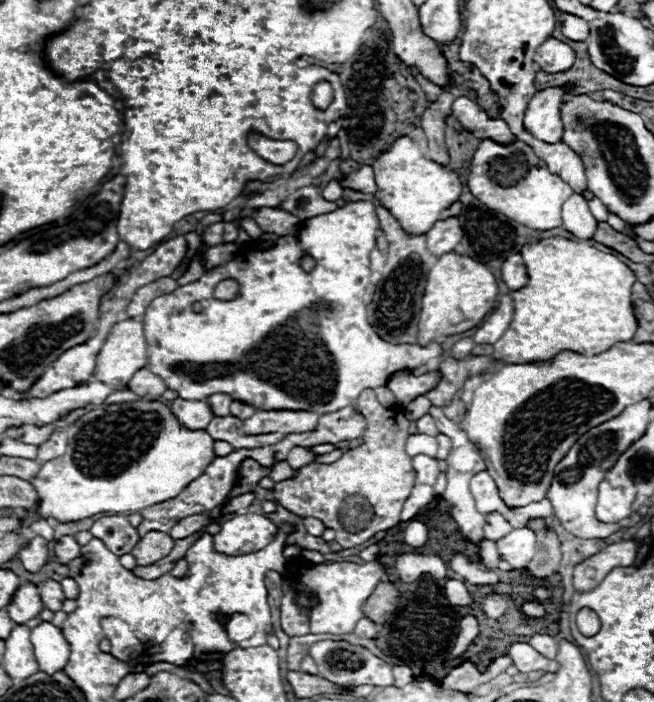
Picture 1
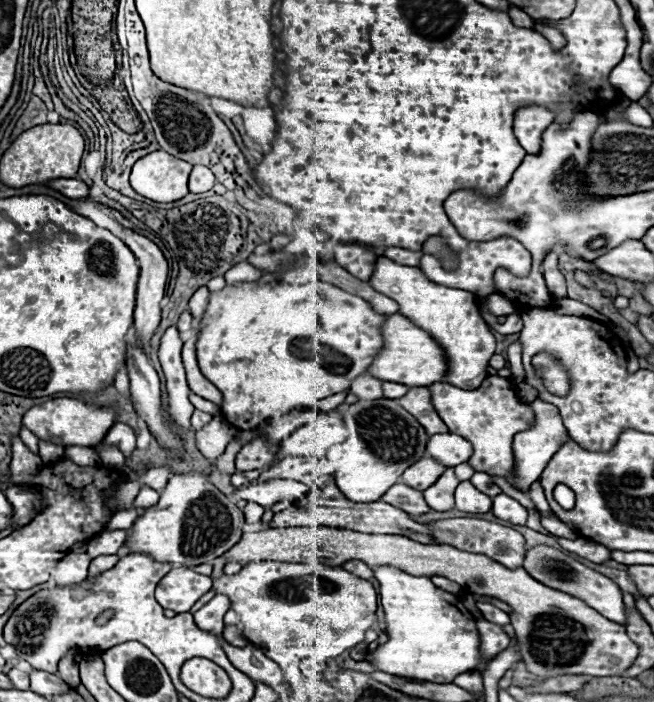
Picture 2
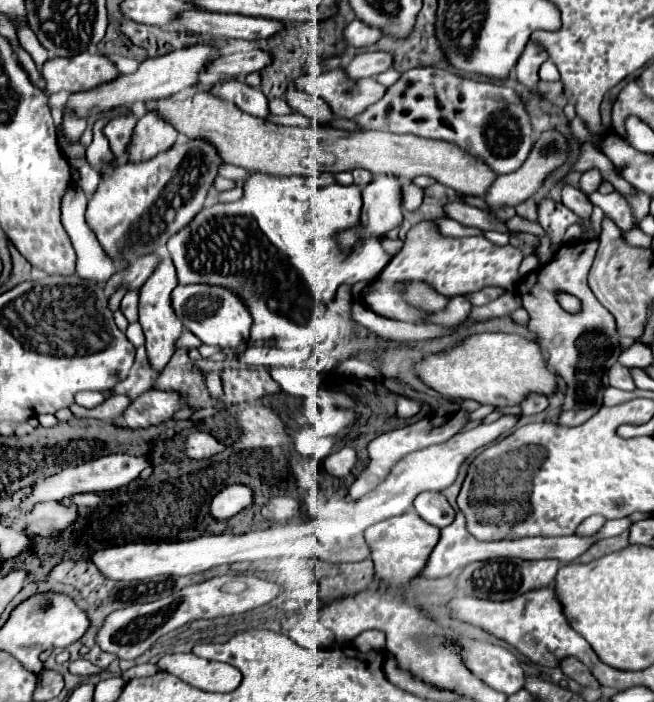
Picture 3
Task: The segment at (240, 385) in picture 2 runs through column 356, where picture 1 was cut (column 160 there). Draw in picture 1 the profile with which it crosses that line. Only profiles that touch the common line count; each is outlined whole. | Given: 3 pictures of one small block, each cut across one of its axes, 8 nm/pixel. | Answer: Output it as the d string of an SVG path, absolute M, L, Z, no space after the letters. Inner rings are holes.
M370 200L348 202L332 211L318 214L318 218L308 218L306 222L300 220L300 242L286 236L278 238L278 244L266 252L240 250L238 258L232 258L226 266L204 274L198 282L154 298L146 310L146 318L142 318L150 350L148 368L166 382L168 390L178 392L178 396L186 400L226 392L258 410L314 410L318 414L328 414L352 404L364 388L384 386L398 370L414 370L442 358L444 350L438 342L432 342L426 348L420 348L418 344L388 344L372 330L366 320L366 312L368 314L367 306L373 297L370 294L368 298L366 290L368 286L378 286L378 282L372 284L370 252L376 248L380 220ZM302 252L316 260L316 268L310 274L306 274L298 264ZM226 278L234 278L238 282L240 294L234 300L216 300L212 292L216 284ZM194 302L202 304L200 314L192 312Z

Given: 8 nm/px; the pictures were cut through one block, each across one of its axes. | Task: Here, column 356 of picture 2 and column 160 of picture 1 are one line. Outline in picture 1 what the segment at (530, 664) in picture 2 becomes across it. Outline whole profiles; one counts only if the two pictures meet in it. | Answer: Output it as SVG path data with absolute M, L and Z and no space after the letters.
M150 532L140 538L138 546L134 546L132 550L132 556L136 558L138 566L150 566L162 560L166 554L170 554L172 546L174 546L174 540L168 534Z

